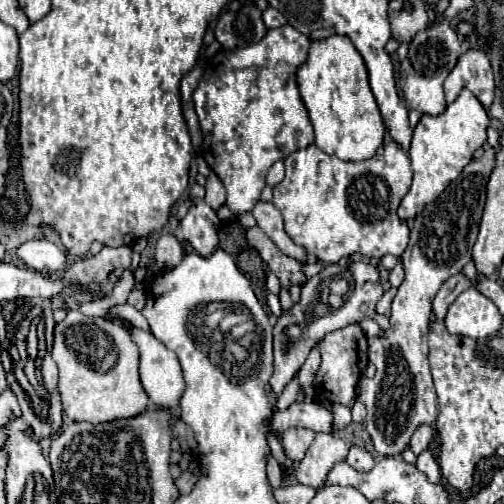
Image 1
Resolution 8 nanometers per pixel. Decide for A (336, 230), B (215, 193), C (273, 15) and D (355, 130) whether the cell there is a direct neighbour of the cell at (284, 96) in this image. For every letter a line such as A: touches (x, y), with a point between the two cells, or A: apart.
A: touches (298, 150)
B: touches (222, 184)
C: touches (277, 27)
D: touches (300, 95)

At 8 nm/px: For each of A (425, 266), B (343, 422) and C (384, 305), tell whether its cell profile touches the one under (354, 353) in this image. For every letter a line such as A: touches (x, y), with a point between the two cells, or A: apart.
A: touches (367, 351)
B: touches (342, 404)
C: apart

